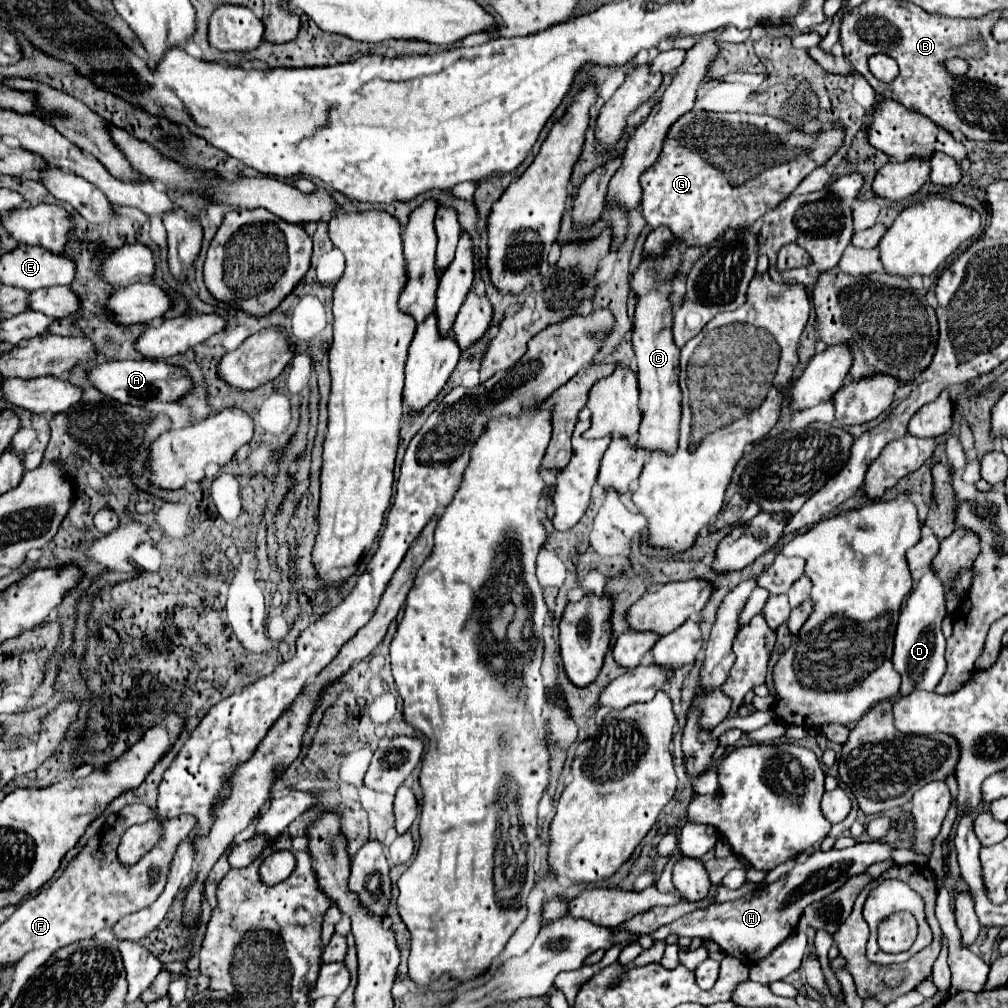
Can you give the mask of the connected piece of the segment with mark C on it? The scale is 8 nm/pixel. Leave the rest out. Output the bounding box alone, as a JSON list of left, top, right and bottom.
[630,240,682,454]

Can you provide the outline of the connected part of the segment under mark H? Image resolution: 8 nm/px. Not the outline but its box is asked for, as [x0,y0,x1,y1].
[652,842,892,962]

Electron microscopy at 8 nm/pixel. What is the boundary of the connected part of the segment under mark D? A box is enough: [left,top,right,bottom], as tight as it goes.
[894,570,946,696]

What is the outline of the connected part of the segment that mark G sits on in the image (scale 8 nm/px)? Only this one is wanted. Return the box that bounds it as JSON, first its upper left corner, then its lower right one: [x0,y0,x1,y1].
[640,110,844,246]

